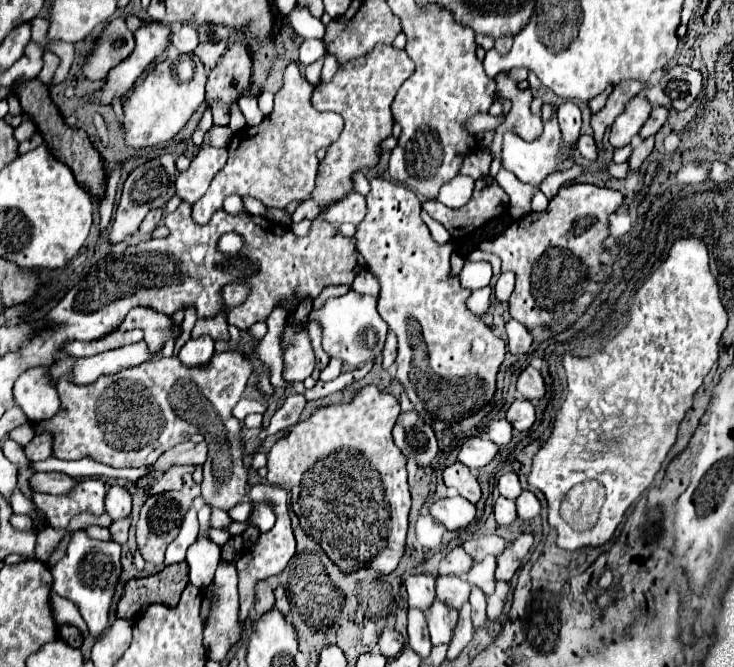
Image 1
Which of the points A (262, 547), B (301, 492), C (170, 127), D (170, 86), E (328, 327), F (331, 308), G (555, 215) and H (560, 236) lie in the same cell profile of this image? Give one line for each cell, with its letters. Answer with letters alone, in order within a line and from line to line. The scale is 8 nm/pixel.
A
B
C D
E F
G H

